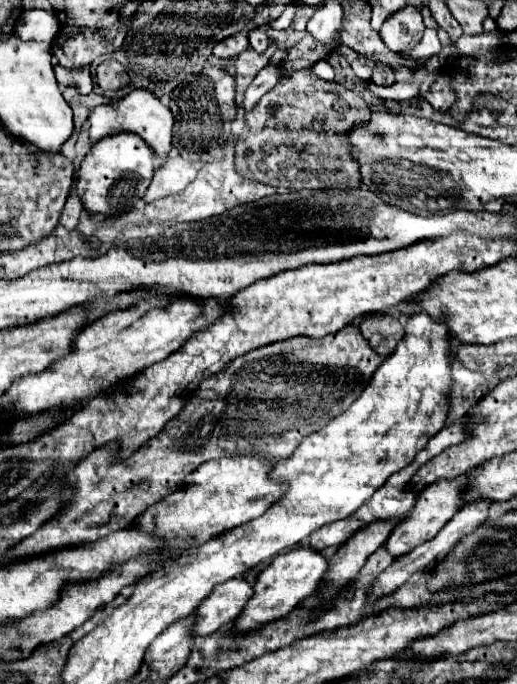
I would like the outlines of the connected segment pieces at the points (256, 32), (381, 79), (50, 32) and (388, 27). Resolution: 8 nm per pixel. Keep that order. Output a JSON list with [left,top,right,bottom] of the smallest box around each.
[[249,26,269,52],[371,64,395,86],[15,10,61,42],[379,6,423,52]]

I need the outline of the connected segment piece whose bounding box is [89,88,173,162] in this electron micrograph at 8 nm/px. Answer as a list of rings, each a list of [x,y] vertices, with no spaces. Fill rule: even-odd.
[[[135,88],[131,90],[127,96],[123,96],[121,100],[113,102],[113,104],[103,104],[103,106],[97,106],[91,110],[89,114],[89,140],[91,144],[93,138],[91,136],[109,136],[109,134],[115,134],[115,132],[135,132],[139,134],[141,138],[145,138],[145,142],[149,142],[149,146],[161,156],[161,162],[165,162],[167,154],[169,154],[169,148],[171,148],[171,128],[173,128],[173,114],[167,106],[161,104],[161,100],[149,92],[147,88]]]

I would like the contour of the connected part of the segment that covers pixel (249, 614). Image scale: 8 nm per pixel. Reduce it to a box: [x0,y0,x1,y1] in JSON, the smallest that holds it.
[235,546,329,630]

